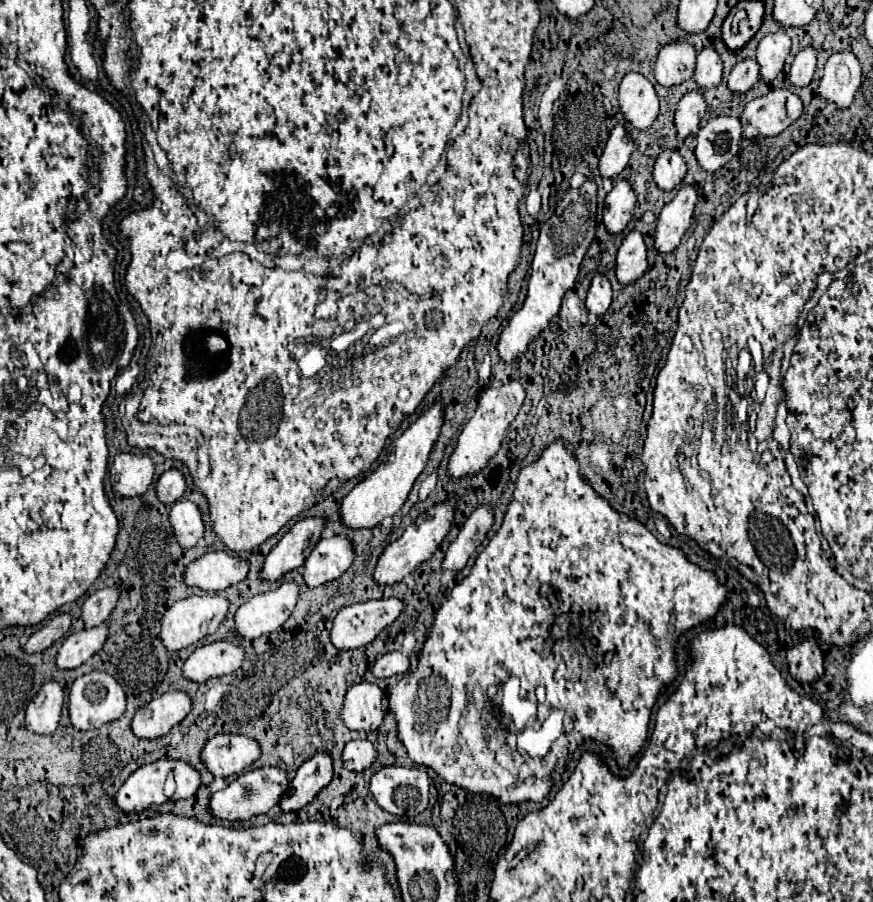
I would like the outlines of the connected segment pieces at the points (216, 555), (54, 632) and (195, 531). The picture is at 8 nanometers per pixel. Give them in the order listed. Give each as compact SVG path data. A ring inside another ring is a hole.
M206 552L184 570L184 582L204 592L222 592L248 574L248 560L228 552Z
M58 614L58 616L54 616L46 626L36 630L26 640L22 650L28 650L28 654L32 654L32 652L44 652L46 648L50 648L54 642L58 642L68 632L70 624L72 624L72 616L70 614Z
M178 500L170 508L170 526L182 548L192 548L204 532L202 514L198 506L190 500Z

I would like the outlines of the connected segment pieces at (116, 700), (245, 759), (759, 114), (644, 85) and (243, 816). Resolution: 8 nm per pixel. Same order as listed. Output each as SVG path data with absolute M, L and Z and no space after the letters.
M88 672L82 678L76 678L68 694L68 714L76 730L100 728L112 720L118 720L126 710L126 694L122 686L106 672Z
M216 734L204 744L200 758L212 776L230 778L260 758L260 746L246 736Z
M786 88L770 90L766 96L750 100L740 114L742 138L778 136L802 114L802 100Z
M628 72L618 90L618 104L624 118L638 130L646 130L658 116L658 96L646 76Z
M268 766L268 768L250 770L244 776L230 782L224 790L214 792L208 800L208 810L214 818L220 818L220 820L230 820L230 822L234 822L234 820L240 820L240 822L252 820L258 814L268 812L272 806L276 806L280 802L282 794L288 788L288 782L290 780L286 778L286 770L282 770L282 768L270 768Z

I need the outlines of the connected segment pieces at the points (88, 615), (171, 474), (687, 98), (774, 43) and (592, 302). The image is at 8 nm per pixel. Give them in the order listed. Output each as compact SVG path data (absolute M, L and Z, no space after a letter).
M106 586L90 594L82 606L82 616L80 616L84 628L96 628L102 622L106 622L118 602L118 594L120 594L118 586Z
M166 470L158 482L156 482L156 496L162 504L174 504L178 498L182 498L186 490L186 480L178 470Z
M688 92L676 106L676 132L678 132L678 142L684 142L700 124L702 116L706 114L706 102L700 92Z
M784 30L768 34L760 40L756 48L756 62L760 64L760 78L770 84L784 68L784 62L790 54L790 38Z
M596 274L592 278L592 286L586 296L586 308L594 316L604 316L612 304L612 288L604 274Z

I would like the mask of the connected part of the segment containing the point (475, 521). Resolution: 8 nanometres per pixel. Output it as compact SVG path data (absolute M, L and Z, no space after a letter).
M490 506L476 508L472 512L472 516L466 520L466 524L462 526L458 538L448 546L444 562L442 562L442 570L460 572L466 566L468 558L484 542L486 532L490 530L492 522L494 522L494 516L492 516Z

